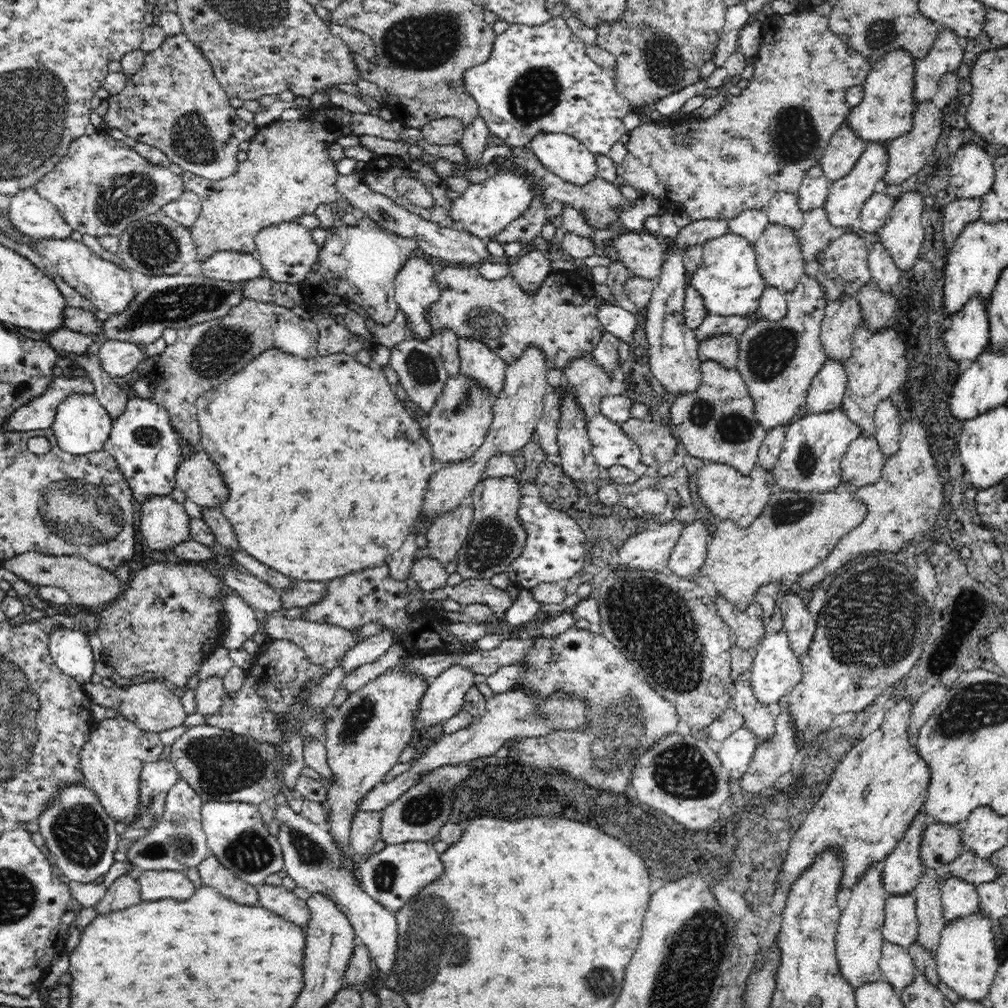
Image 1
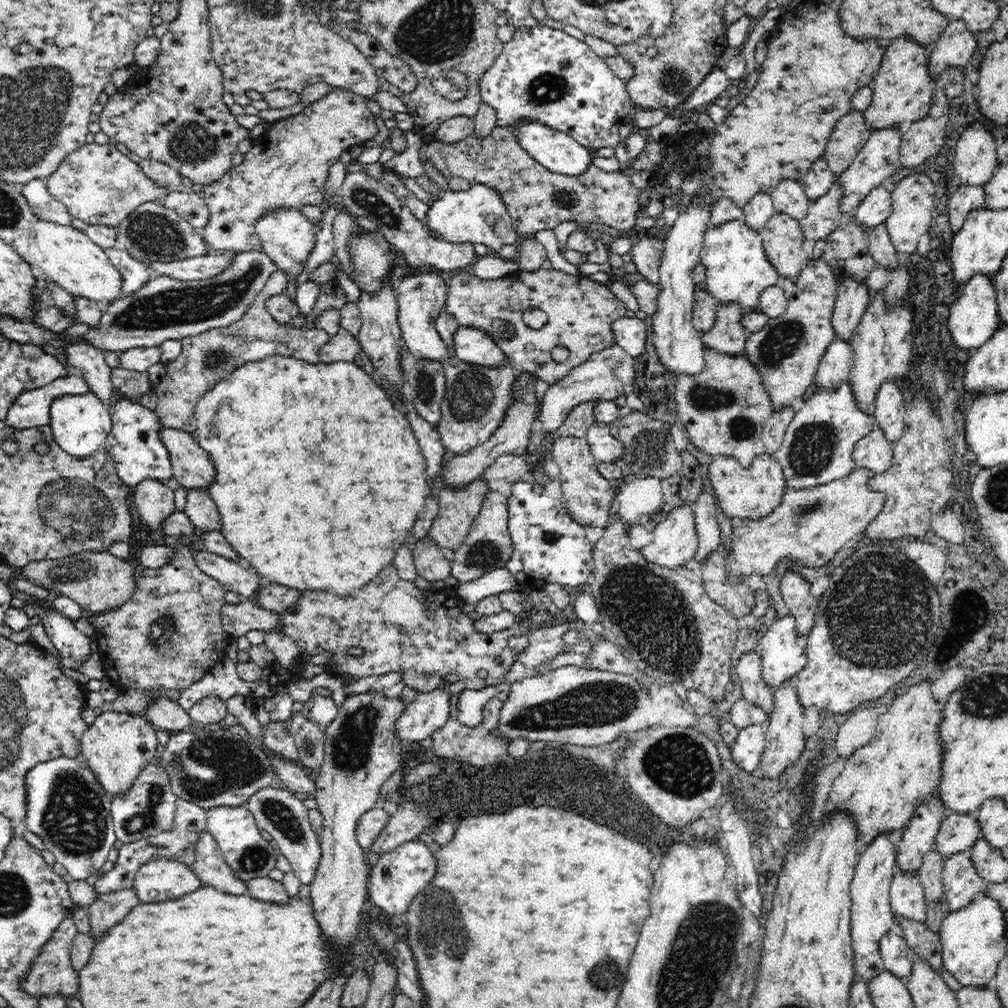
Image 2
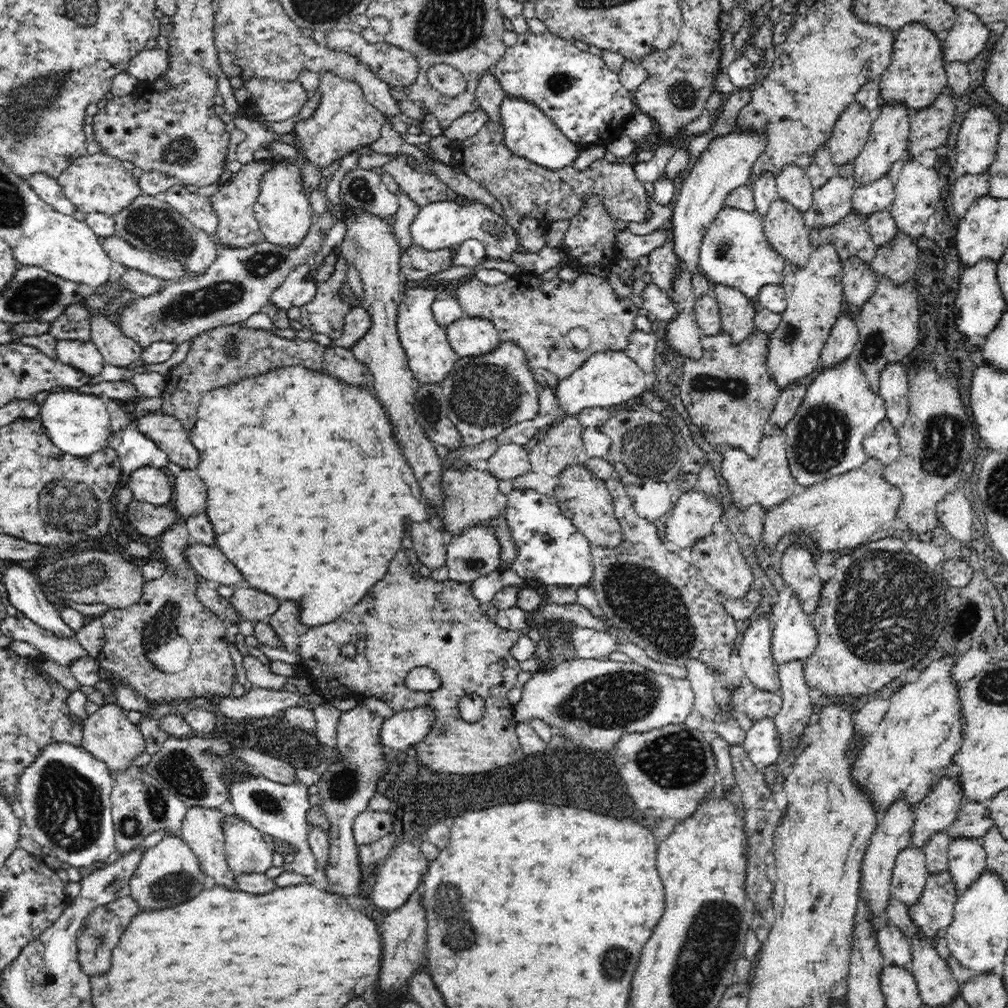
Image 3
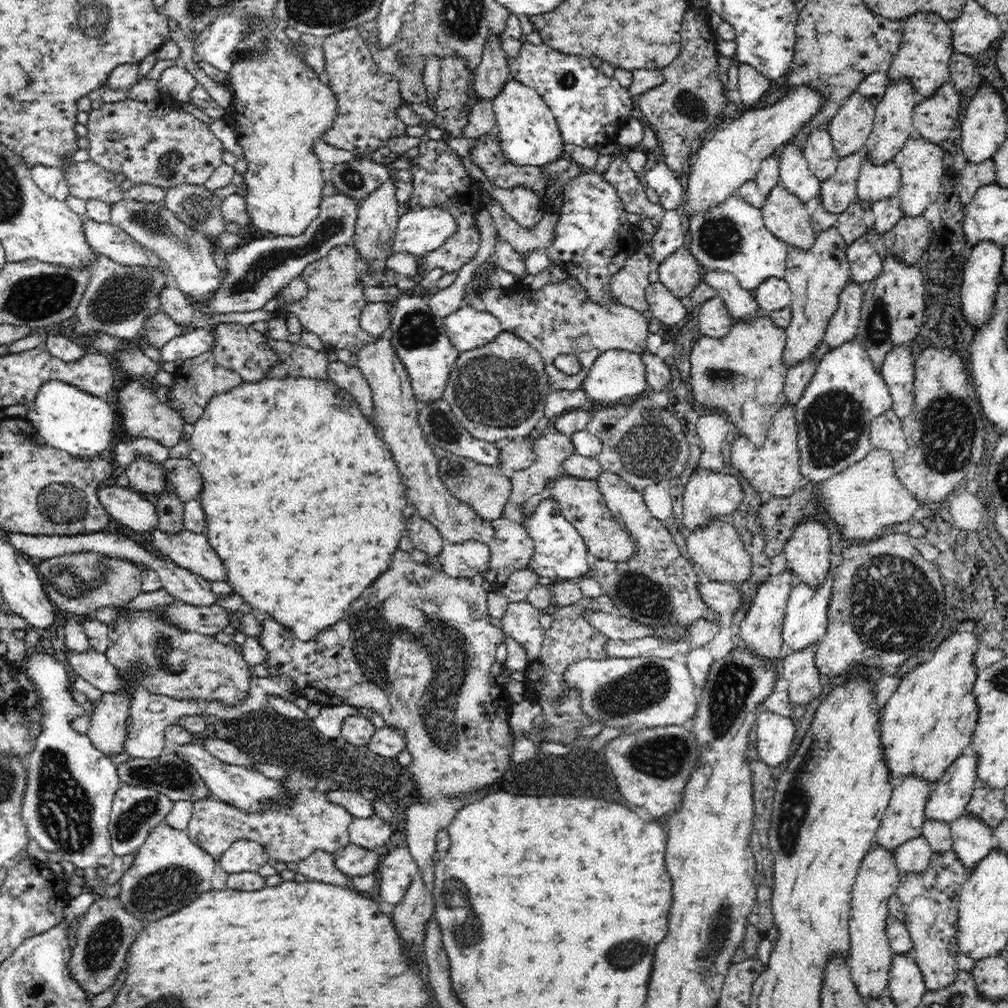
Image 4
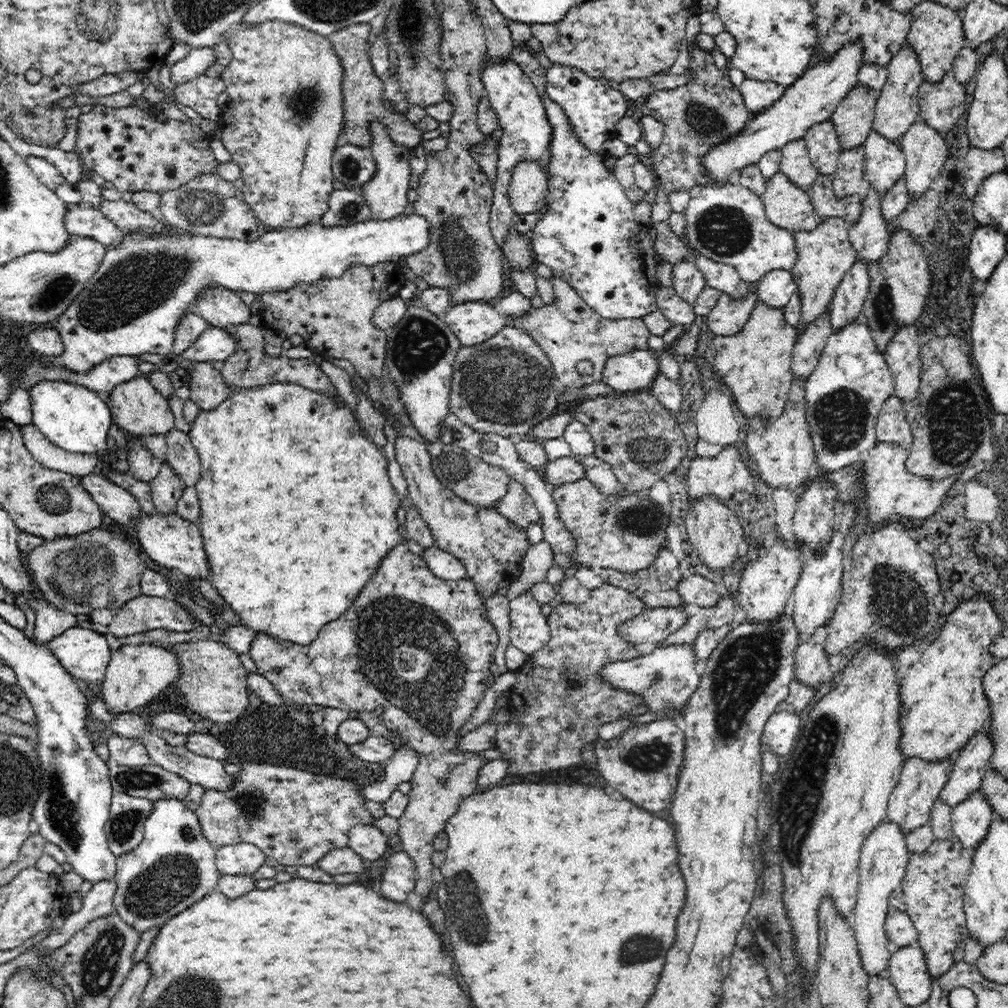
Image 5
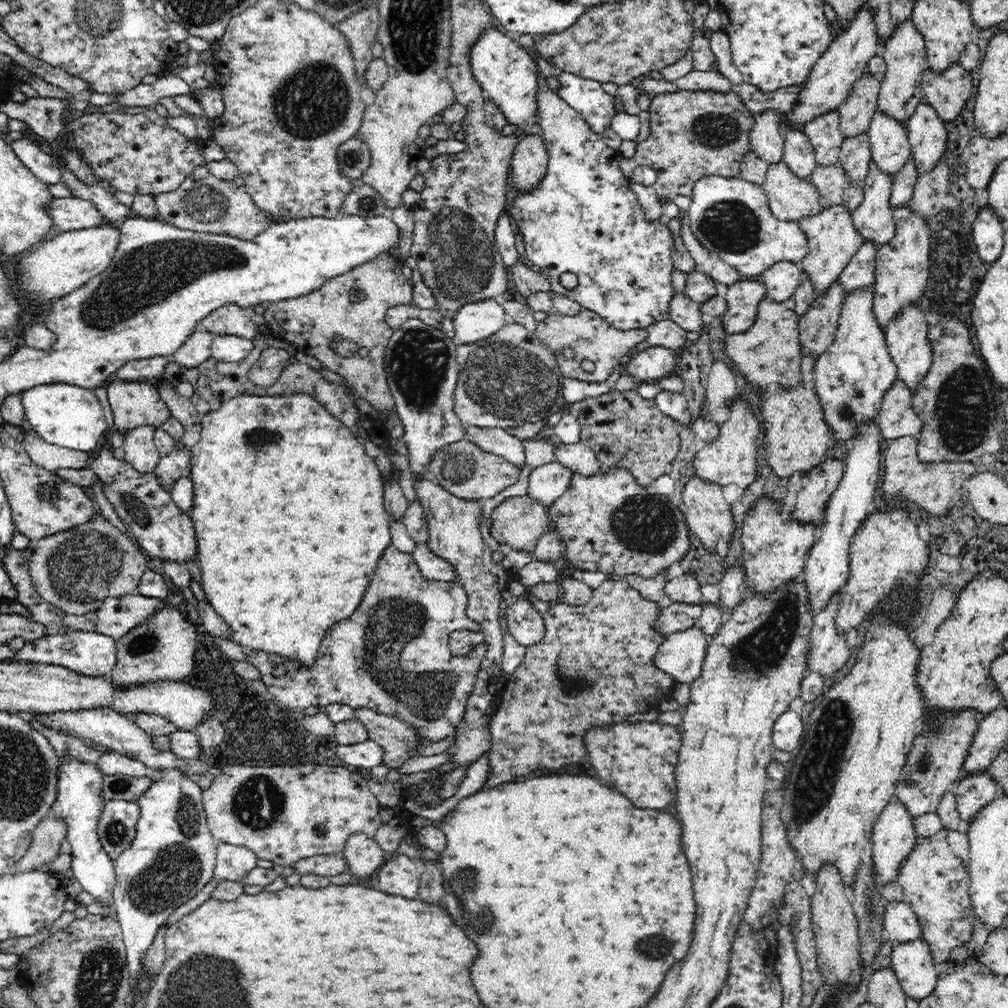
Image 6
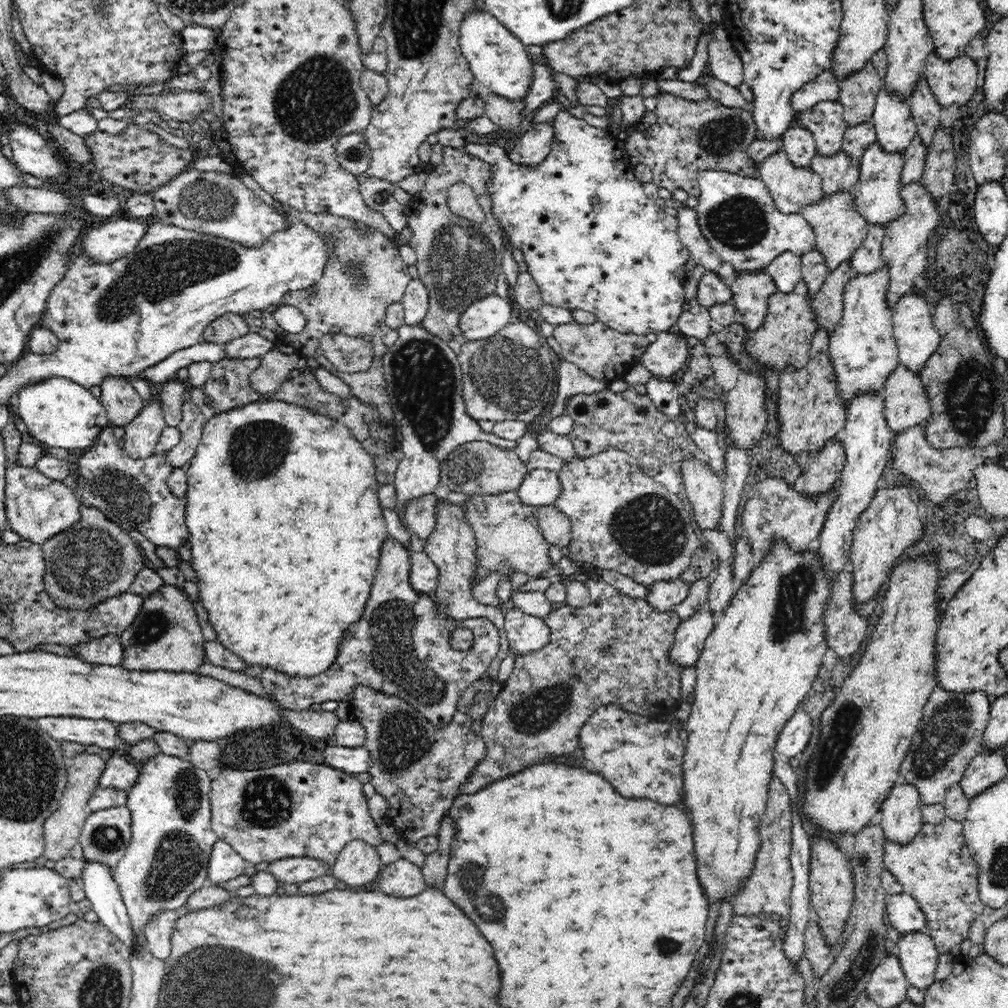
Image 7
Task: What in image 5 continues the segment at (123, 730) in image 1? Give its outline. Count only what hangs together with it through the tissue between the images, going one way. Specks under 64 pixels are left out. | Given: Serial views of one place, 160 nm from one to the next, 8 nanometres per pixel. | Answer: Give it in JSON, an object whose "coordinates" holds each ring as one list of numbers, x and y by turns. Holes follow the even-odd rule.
{"coordinates":[[158,642,156,644,125,644,111,652,105,679,98,689,103,696,105,710,109,716,119,716,119,714,128,713,138,706,149,703,180,676,176,657,169,652,170,645,173,644,167,646,161,646]]}

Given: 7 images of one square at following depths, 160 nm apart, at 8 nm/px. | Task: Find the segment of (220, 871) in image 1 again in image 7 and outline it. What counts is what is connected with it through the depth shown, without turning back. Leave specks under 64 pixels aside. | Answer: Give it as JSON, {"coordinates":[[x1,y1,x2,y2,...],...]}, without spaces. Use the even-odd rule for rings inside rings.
{"coordinates":[[292,762,292,764,280,764,274,768,264,768,264,770,238,770,238,769,219,769,212,775,211,784,208,792,210,804,210,822,212,830,218,835,219,840,223,840,231,845,243,859,252,864,260,862,280,861,286,857,310,857,332,865,339,856,339,852,350,842,350,840,364,839,368,844,377,846,383,840,380,838,379,826,374,822,368,813,367,798,362,791,363,784,347,771,338,770,336,767,328,766,322,762]]}

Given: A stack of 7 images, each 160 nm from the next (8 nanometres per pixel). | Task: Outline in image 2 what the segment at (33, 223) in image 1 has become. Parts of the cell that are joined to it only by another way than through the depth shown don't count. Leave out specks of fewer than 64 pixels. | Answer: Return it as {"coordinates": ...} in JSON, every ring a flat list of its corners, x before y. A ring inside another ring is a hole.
{"coordinates":[[34,179,27,182,20,186,20,191,26,197,26,201,30,203,32,213,36,217,56,224,71,224,73,220,72,215,68,213,68,209,60,201,56,200,56,197,52,197,48,193,43,179]]}

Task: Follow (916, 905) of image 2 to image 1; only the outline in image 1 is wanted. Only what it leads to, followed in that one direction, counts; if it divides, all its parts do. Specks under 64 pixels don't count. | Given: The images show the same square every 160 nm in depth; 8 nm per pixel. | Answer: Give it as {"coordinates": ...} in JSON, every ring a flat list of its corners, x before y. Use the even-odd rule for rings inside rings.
{"coordinates":[[913,893,907,896,887,896,881,930,883,940,908,949,916,942,918,930,916,897]]}

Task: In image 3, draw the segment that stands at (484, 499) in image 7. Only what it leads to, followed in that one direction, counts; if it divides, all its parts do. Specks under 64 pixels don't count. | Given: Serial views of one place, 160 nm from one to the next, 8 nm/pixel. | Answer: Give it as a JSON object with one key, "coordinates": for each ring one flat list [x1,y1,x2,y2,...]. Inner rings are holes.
{"coordinates":[[568,415,559,418,544,434,544,438,539,440,531,450,530,462,531,470,522,476,512,480,514,489,534,490,541,495,553,495,553,492,560,481,560,474,570,464,580,463,584,457,583,440,581,437,583,426,577,419,577,415]]}

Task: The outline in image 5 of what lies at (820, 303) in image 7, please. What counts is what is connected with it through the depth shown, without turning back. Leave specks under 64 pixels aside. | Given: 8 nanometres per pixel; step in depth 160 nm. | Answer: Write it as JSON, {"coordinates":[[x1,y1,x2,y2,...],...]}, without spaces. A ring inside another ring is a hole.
{"coordinates":[[828,312,820,315,818,320,806,326,804,334,798,336,793,350,791,362,793,377,800,377,806,382,807,376,811,375,818,366,828,337,833,333,829,324]]}

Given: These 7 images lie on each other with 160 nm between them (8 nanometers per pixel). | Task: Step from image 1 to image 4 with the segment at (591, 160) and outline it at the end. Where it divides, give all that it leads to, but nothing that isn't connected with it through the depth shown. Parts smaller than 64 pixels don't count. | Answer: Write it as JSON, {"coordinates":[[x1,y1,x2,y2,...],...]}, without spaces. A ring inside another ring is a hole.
{"coordinates":[[511,80,503,84,501,91,491,100,497,121,497,133,503,155,516,166,546,166,566,154,563,137,556,120,544,99,528,85]]}

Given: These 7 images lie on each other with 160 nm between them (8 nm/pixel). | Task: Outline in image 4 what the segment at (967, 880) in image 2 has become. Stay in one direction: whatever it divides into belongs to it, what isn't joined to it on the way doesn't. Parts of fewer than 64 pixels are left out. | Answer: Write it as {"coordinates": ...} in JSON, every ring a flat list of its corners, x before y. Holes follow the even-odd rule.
{"coordinates":[[972,813,959,816,950,823,950,827,952,850,970,874,996,847,994,828]]}

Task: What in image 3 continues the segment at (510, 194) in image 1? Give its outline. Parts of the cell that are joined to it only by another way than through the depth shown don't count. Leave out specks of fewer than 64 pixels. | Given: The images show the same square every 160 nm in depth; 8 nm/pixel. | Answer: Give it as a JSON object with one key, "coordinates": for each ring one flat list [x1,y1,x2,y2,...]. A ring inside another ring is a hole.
{"coordinates":[[465,198,465,205,454,200,444,199,442,202,431,202,421,207,409,229,412,243,424,250,440,250,462,245,468,238,476,238,485,247,487,258,490,260,510,261,512,252,520,250,517,232,505,219,494,210,493,205]]}

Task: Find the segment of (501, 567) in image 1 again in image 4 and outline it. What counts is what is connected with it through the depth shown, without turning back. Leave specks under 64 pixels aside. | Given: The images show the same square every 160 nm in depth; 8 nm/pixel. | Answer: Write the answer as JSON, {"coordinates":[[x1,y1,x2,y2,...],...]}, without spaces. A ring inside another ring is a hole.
{"coordinates":[[476,539,460,543,444,542,435,560,441,564,448,576,470,578,480,575,484,578,490,570,491,549,487,543]]}

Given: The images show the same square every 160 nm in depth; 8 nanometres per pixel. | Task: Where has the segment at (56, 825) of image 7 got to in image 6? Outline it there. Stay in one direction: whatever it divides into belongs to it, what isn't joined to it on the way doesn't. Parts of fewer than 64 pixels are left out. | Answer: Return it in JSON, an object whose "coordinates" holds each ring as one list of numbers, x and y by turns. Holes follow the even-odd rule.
{"coordinates":[[53,816,44,817,32,834,32,846,28,854,14,864,14,870,10,870,10,874,32,871,42,864,49,863,60,854,60,846,65,840,64,832,63,822]]}

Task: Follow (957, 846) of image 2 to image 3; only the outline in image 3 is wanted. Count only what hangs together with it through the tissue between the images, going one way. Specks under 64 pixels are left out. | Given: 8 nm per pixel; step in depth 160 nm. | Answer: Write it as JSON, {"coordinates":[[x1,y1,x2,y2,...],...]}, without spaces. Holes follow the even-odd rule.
{"coordinates":[[965,800,947,832,951,841,962,837,980,839,990,828,994,828,994,824,992,817,988,816,987,802,975,803]]}

